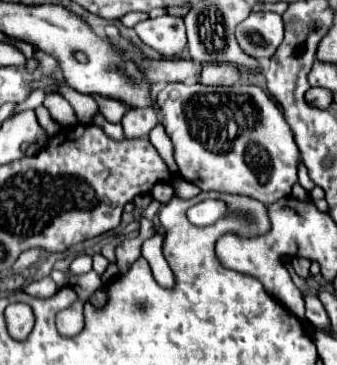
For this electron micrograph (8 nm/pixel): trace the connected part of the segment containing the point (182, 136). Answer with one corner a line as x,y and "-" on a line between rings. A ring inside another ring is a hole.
170,82
162,92
158,92
158,102
160,114
164,116
162,124
166,128
166,134
172,138
176,164
184,180
196,184
200,190
246,194
264,204
272,204
290,196
292,186
298,182
300,150
294,142
294,134
288,122
284,120
282,110
260,86
248,84
200,86
200,84

